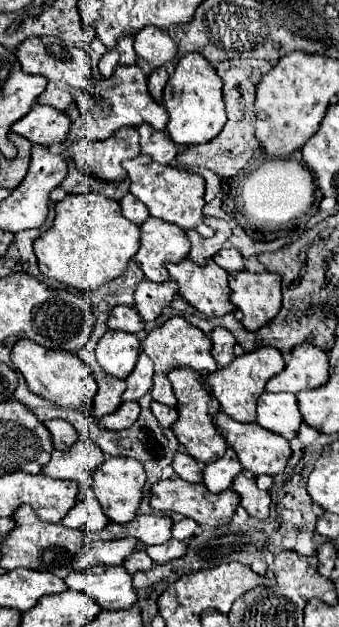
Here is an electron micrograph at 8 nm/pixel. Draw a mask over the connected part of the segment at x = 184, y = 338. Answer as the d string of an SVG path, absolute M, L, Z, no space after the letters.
M180 316L170 318L168 322L164 322L162 326L154 328L146 340L142 342L142 350L148 354L148 358L154 362L154 388L152 388L152 398L156 402L162 402L170 408L176 406L176 398L174 398L174 390L172 384L168 380L168 372L180 366L192 368L192 370L206 370L206 372L214 372L218 368L214 356L212 356L212 342L206 334L198 332L198 328L194 328L190 322L186 322Z

